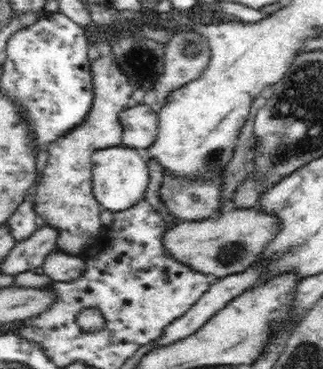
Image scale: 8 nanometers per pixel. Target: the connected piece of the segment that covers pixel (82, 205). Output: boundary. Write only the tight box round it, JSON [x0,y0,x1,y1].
[31,56,133,256]

